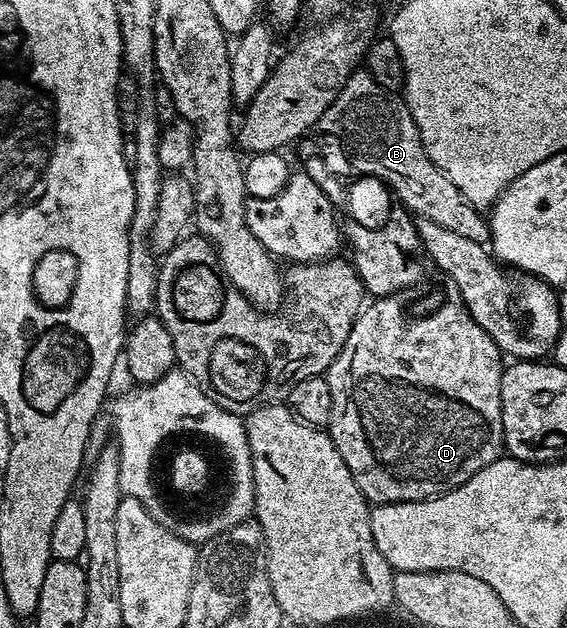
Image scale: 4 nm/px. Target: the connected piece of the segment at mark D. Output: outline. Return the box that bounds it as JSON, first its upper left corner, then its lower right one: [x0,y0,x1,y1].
[327,287,505,505]

